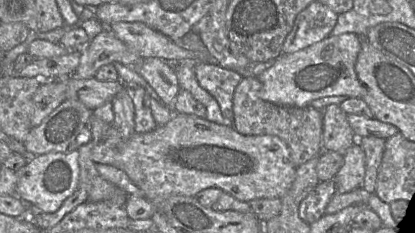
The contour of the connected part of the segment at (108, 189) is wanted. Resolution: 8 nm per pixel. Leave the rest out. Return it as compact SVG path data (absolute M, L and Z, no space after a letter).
M90 141L78 148L80 167L78 187L86 191L89 202L109 200L119 188L102 178L96 170L96 164L91 159L92 147L93 142Z

